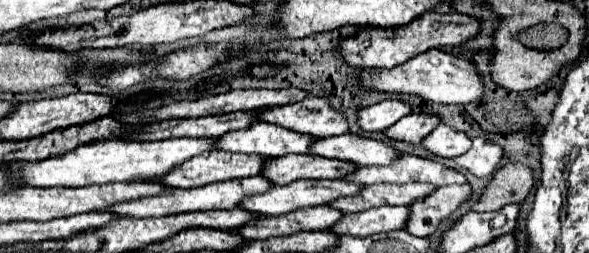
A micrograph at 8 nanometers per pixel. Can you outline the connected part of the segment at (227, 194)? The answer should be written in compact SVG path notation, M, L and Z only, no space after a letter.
M257 175L257 177L247 177L247 179L211 183L211 185L195 187L195 189L173 189L173 191L165 191L165 195L151 195L149 199L139 199L137 203L121 203L121 207L109 207L109 211L115 211L117 215L125 215L125 217L165 217L165 215L177 215L177 213L187 213L187 211L233 209L237 207L241 199L255 195L255 193L265 193L271 187L275 185L269 183L263 175Z

